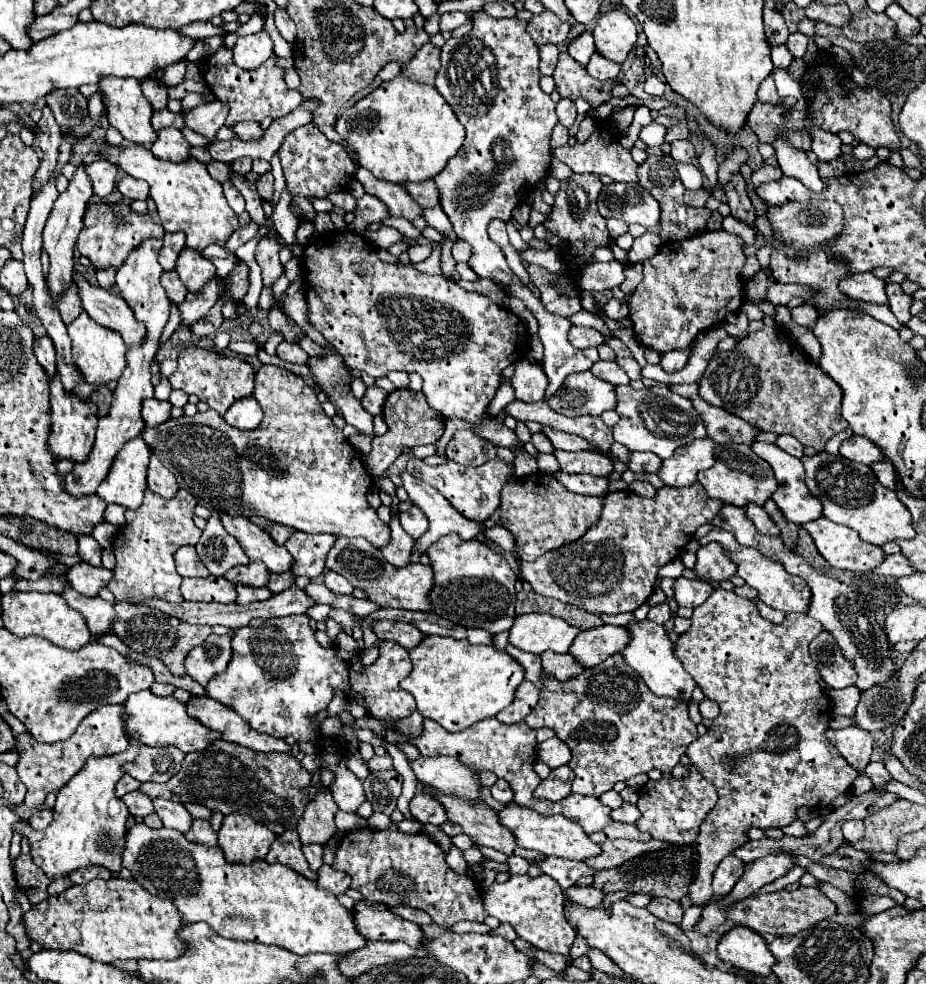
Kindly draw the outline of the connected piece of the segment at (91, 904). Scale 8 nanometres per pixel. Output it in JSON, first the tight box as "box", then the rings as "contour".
{"box":[22,878,186,962],"contour":[[[110,878],[110,880],[92,880],[88,884],[74,884],[62,894],[50,896],[36,906],[32,906],[22,916],[24,928],[28,936],[44,946],[46,950],[74,950],[82,956],[100,962],[114,962],[114,960],[174,960],[186,952],[186,942],[178,938],[182,930],[182,918],[178,908],[168,898],[152,896],[134,880]]]}

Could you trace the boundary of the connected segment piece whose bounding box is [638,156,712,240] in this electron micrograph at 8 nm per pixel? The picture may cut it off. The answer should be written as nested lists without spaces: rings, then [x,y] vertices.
[[[648,156],[648,160],[638,166],[640,186],[646,188],[658,202],[660,202],[660,238],[662,240],[684,240],[698,236],[707,231],[707,220],[711,211],[706,207],[692,208],[684,203],[684,186],[676,172],[676,162],[672,156]]]

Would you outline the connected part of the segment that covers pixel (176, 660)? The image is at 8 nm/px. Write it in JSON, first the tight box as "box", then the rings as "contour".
{"box":[114,602,210,674],"contour":[[[118,602],[116,604],[116,620],[114,620],[114,634],[126,642],[132,650],[148,654],[148,656],[158,656],[172,674],[186,674],[184,670],[184,658],[186,654],[202,644],[210,634],[210,626],[192,626],[186,622],[180,622],[176,618],[168,618],[166,614],[160,614],[158,610],[148,610],[148,606],[136,606],[128,602]]]}

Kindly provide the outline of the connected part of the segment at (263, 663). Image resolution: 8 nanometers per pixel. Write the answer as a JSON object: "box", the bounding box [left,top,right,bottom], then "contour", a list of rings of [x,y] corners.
{"box":[206,614,416,742],"contour":[[[306,614],[304,616],[270,618],[270,620],[256,618],[256,620],[248,622],[246,626],[238,628],[232,636],[232,658],[228,662],[228,668],[226,668],[226,672],[216,674],[212,678],[212,682],[208,682],[206,694],[212,696],[214,700],[218,700],[220,704],[232,706],[232,710],[236,710],[240,716],[244,716],[254,730],[276,736],[276,738],[284,738],[284,736],[292,734],[298,742],[310,740],[316,714],[330,704],[336,688],[344,690],[350,698],[354,698],[360,706],[364,706],[372,718],[402,720],[416,710],[416,702],[414,702],[412,694],[408,694],[400,688],[400,680],[406,678],[412,670],[406,648],[402,648],[398,642],[382,642],[378,648],[380,654],[378,654],[376,662],[372,666],[362,666],[360,656],[356,652],[344,652],[338,646],[322,648],[316,642],[314,630],[310,628],[308,622],[310,622],[310,618]]]}

